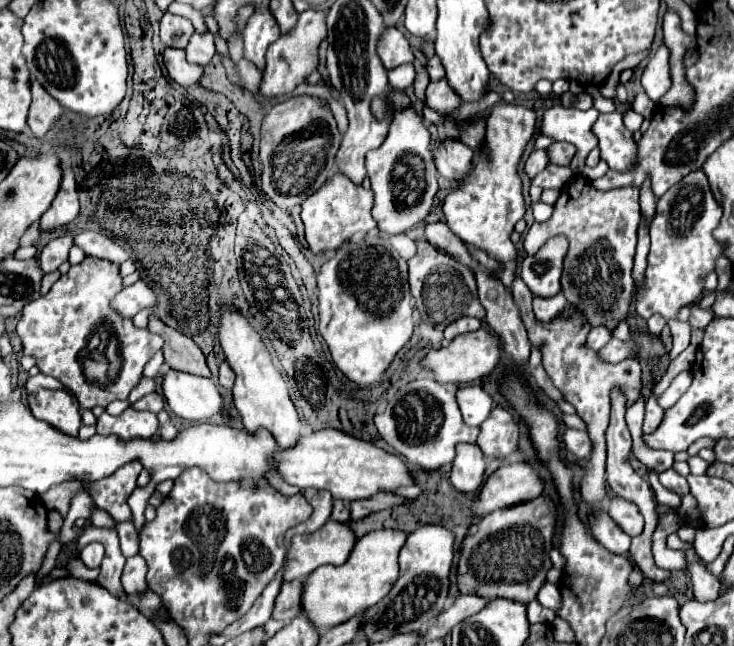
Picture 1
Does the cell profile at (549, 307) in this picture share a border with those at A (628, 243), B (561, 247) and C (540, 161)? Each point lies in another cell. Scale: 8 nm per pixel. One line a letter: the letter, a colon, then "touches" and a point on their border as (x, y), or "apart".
A: touches (564, 296)
B: touches (546, 296)
C: apart

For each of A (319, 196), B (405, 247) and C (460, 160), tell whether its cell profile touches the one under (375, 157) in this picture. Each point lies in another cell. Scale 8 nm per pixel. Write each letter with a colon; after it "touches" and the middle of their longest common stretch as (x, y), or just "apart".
A: touches (373, 218)
B: touches (397, 234)
C: touches (434, 164)

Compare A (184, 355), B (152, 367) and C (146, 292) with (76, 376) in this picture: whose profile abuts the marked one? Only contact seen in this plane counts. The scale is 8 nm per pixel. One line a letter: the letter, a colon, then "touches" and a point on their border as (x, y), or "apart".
A: touches (157, 334)
B: touches (149, 360)
C: touches (117, 310)

